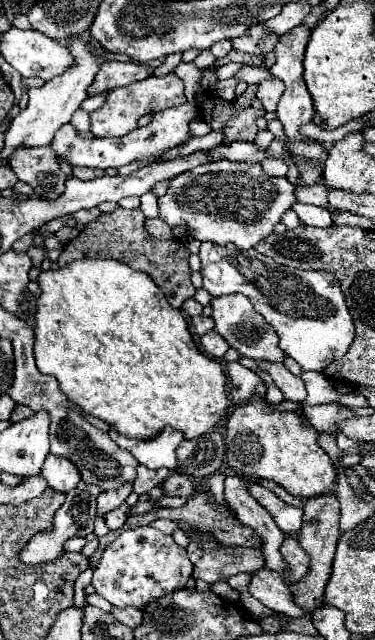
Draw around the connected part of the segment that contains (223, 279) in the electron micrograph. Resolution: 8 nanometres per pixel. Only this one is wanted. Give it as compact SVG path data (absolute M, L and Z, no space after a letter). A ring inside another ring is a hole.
M202 243L200 245L200 259L202 259L202 277L204 277L204 289L212 295L212 297L220 297L220 295L230 295L230 293L242 293L246 295L254 309L264 315L264 319L274 327L274 331L280 337L278 347L292 357L296 363L300 363L300 367L304 371L316 371L316 373L324 373L326 367L334 361L338 361L340 357L344 357L352 345L354 339L354 329L352 329L352 317L348 313L348 307L342 299L342 291L340 291L340 281L334 275L328 275L324 271L300 271L300 269L292 269L292 267L284 267L278 265L276 261L272 261L270 257L260 255L256 249L236 249L236 245L228 243L228 245L214 245L214 243Z

